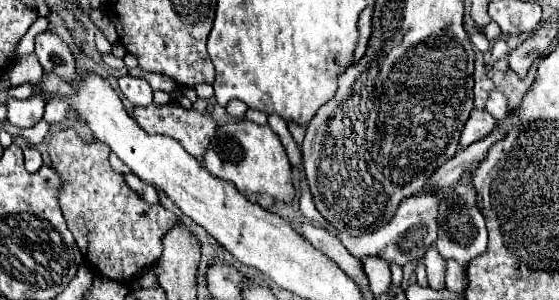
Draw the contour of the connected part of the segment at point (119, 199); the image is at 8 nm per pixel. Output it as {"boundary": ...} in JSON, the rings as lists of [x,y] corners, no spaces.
{"boundary":[[[75,128],[53,132],[49,142],[51,168],[61,178],[59,206],[81,254],[101,276],[131,284],[135,276],[159,260],[161,240],[177,222],[177,216],[159,204],[141,200],[127,186],[123,174],[109,166],[109,152],[109,146],[101,140],[81,140]]]}

